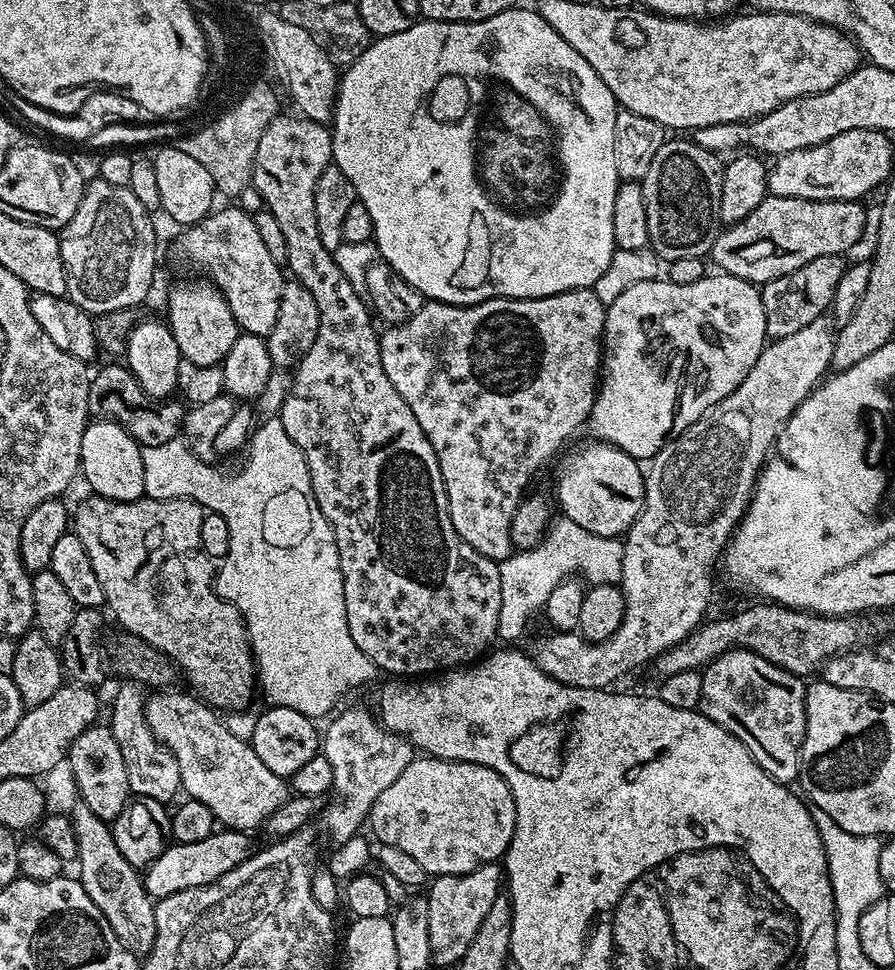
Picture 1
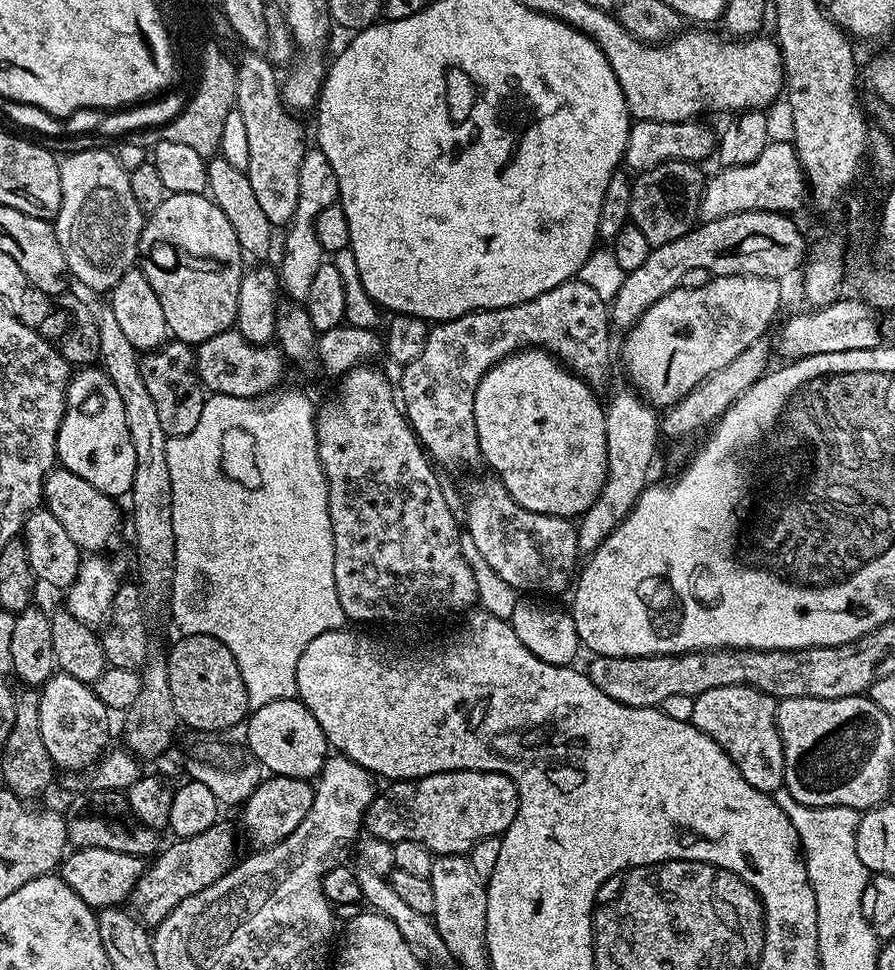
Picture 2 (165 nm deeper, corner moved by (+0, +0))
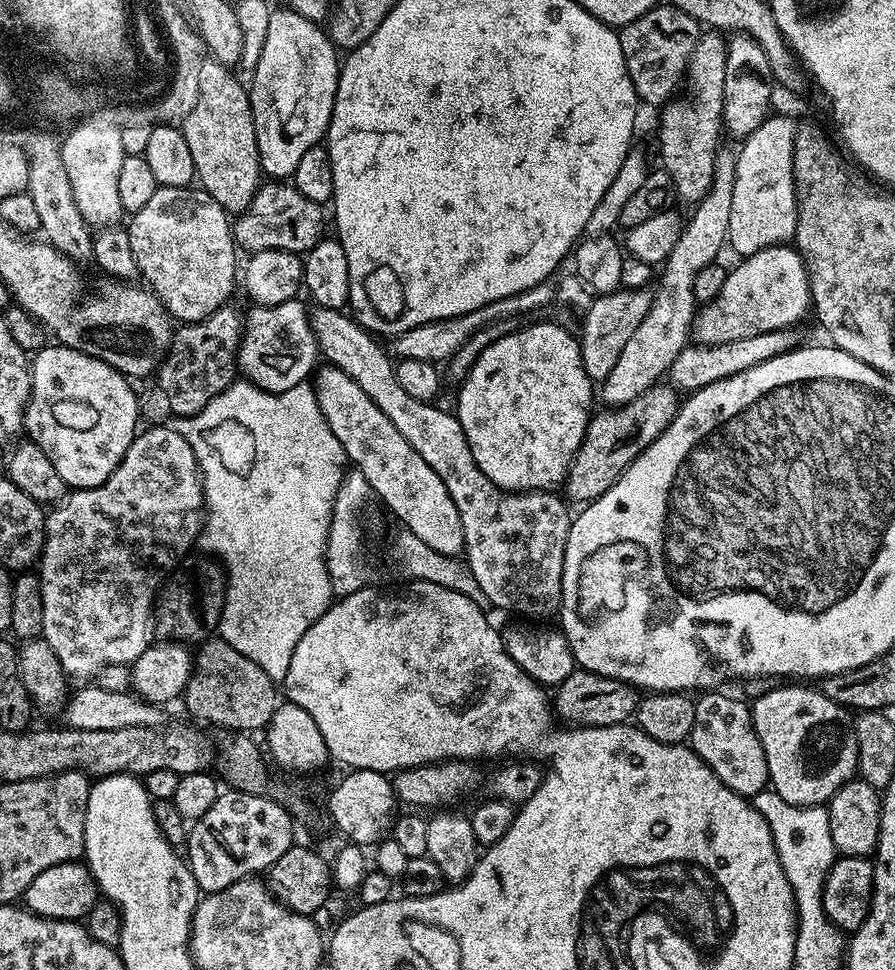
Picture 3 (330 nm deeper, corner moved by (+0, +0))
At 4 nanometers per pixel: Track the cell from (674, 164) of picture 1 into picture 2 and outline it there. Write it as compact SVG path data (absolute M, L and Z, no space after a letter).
M667 160L650 170L639 173L632 180L630 198L630 222L646 237L653 248L674 238L682 238L690 229L696 227L700 215L700 199L706 183L705 173L700 173L690 160Z

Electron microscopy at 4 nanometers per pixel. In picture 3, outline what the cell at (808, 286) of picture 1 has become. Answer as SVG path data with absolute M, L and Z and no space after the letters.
M660 382L629 404L604 412L597 411L588 421L582 446L572 459L568 476L562 485L563 495L569 501L577 500L577 505L583 506L606 494L606 490L610 490L610 486L614 486L614 482L618 482L621 474L631 466L634 458L638 458L638 454L644 452L646 446L650 446L650 442L654 442L654 438L666 430L666 426L670 426L681 403L677 389Z

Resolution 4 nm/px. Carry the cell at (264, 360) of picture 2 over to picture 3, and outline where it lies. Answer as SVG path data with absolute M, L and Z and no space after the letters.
M302 300L249 307L244 316L244 337L240 340L238 357L238 372L243 379L267 392L285 392L305 383L315 373L321 359L320 347L310 326L309 305Z

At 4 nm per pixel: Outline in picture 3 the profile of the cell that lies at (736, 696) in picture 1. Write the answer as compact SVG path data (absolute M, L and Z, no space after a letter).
M708 690L696 700L690 747L720 781L740 796L751 798L769 787L766 754L754 730L752 709L738 697L727 696L724 690Z

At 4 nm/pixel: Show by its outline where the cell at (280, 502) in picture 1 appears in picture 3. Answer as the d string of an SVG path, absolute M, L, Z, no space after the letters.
M237 378L232 381L230 387L222 390L222 394L218 394L218 398L210 401L197 416L181 416L175 421L174 427L178 434L182 434L182 438L186 438L186 442L190 442L194 450L194 458L200 467L200 479L204 482L206 515L204 527L200 529L199 551L219 560L224 566L224 575L228 578L224 609L220 615L219 639L230 642L230 646L234 646L238 654L246 654L250 662L262 666L262 670L266 670L266 674L270 674L272 680L282 682L286 678L286 670L290 670L290 658L294 658L294 646L298 646L302 634L306 634L306 630L310 630L310 626L314 626L314 622L318 622L318 618L322 618L322 614L326 614L326 610L334 603L332 579L324 555L328 545L334 498L346 475L346 457L342 450L342 442L334 438L334 430L330 430L318 404L316 389L308 382L294 386L285 392L267 392L257 384L251 384L249 380Z

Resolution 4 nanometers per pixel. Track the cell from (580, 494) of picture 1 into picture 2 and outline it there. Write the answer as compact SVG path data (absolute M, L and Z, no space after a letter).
M525 348L522 352L513 352L506 359L501 360L491 368L478 382L478 390L474 394L474 426L478 426L478 446L483 463L493 468L495 475L501 484L526 510L534 510L538 514L550 514L551 516L566 516L569 518L580 518L588 508L592 507L598 498L603 484L607 480L607 444L606 444L606 422L605 405L601 402L597 393L587 382L569 368L564 367L551 352L542 348Z

